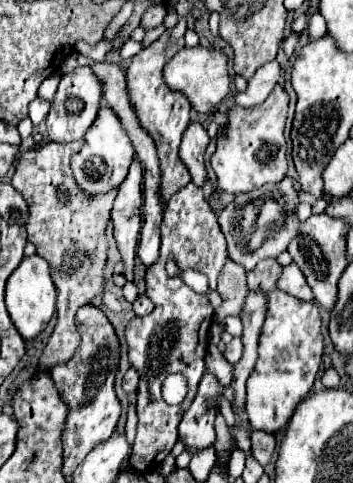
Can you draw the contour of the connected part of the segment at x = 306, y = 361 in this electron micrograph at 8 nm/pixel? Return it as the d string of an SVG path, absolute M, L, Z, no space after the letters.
M268 258L258 262L256 267L246 274L249 291L264 292L266 306L268 306L266 320L260 334L258 362L246 382L246 390L248 390L246 412L250 418L250 426L254 430L264 430L270 434L282 430L288 424L298 402L310 394L320 368L320 358L324 352L324 338L320 330L322 322L320 322L318 306L314 302L296 300L280 292L277 289L277 281L282 270L276 258Z

